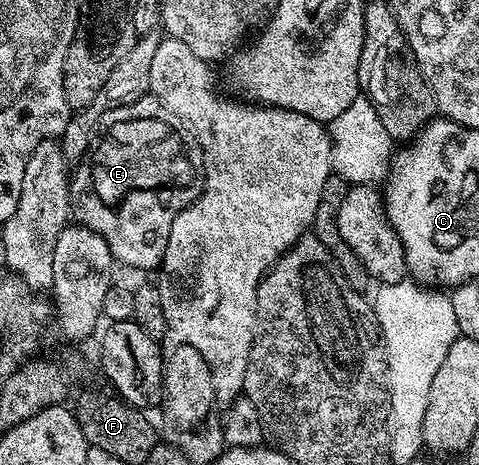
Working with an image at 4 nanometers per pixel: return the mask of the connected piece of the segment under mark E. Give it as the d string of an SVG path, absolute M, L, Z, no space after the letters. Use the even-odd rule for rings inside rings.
M148 96L137 100L128 106L121 108L113 108L108 114L104 114L103 119L98 122L95 132L91 136L91 143L82 158L79 159L74 167L73 173L69 178L69 202L73 207L75 214L82 225L88 226L93 232L97 232L101 236L101 240L105 240L105 244L109 244L109 252L112 259L116 263L119 262L123 266L128 266L131 270L151 270L162 267L163 257L165 256L165 248L169 244L169 228L173 228L173 220L177 220L177 216L185 207L196 202L203 191L203 153L197 144L197 140L188 130L187 126L178 118L173 116L173 112L169 112L169 108L165 108L165 104L161 104L153 96Z

